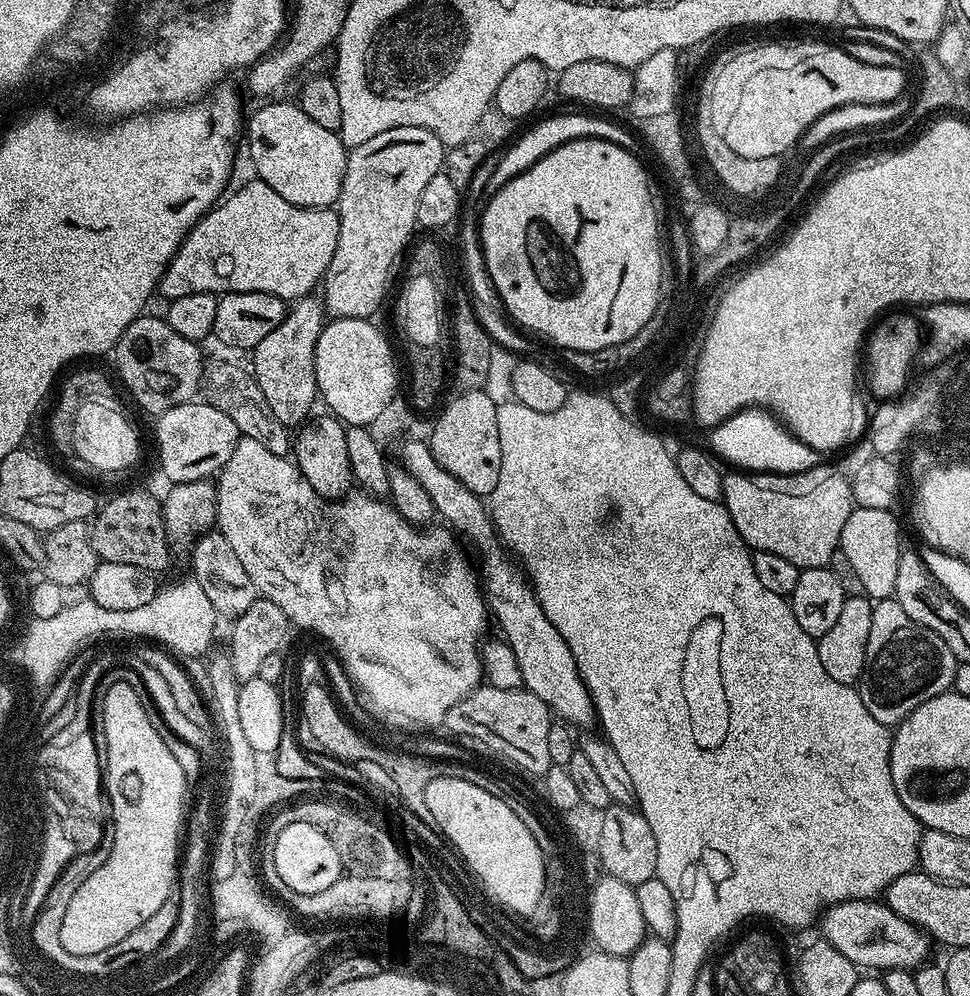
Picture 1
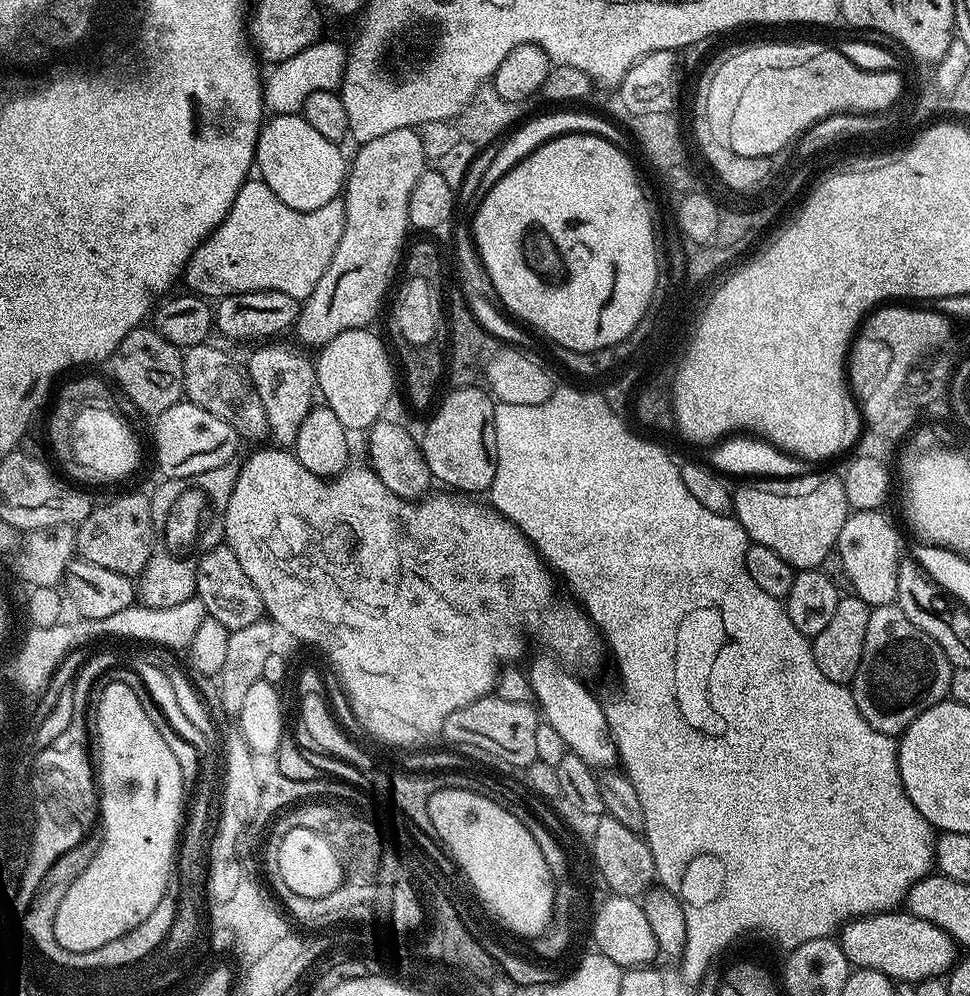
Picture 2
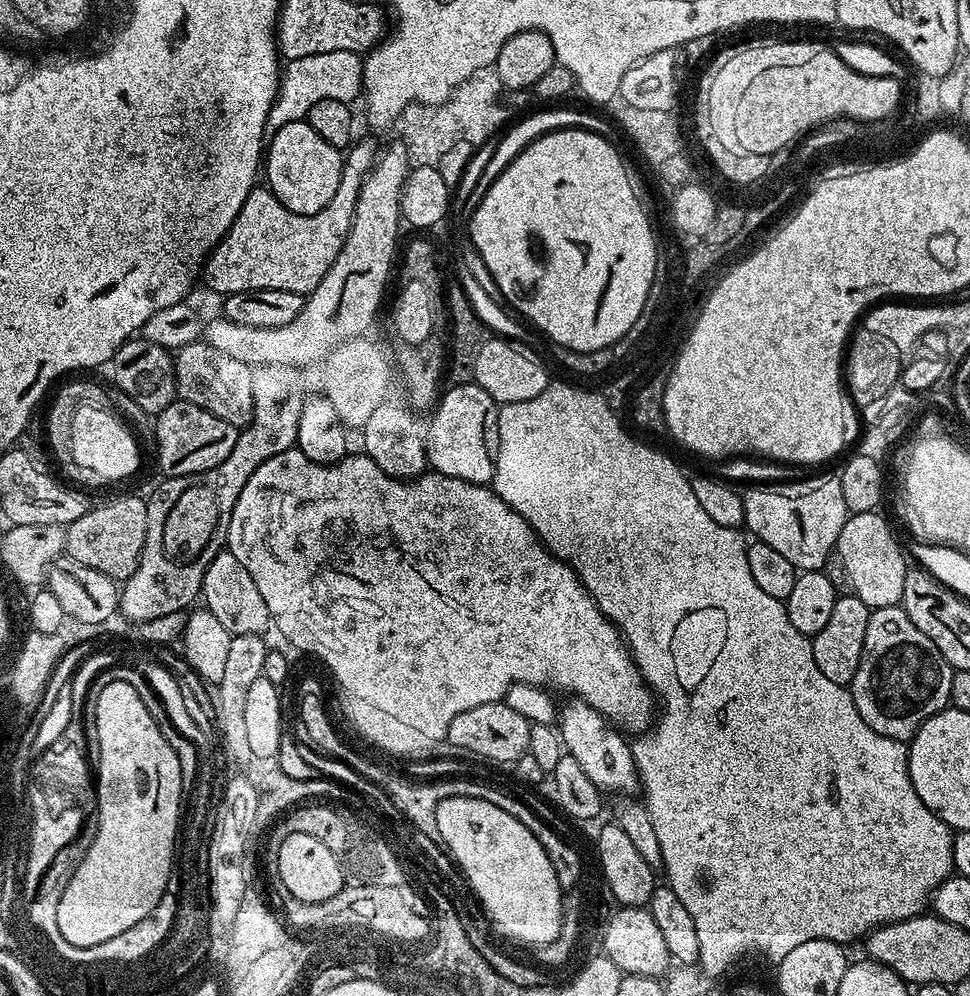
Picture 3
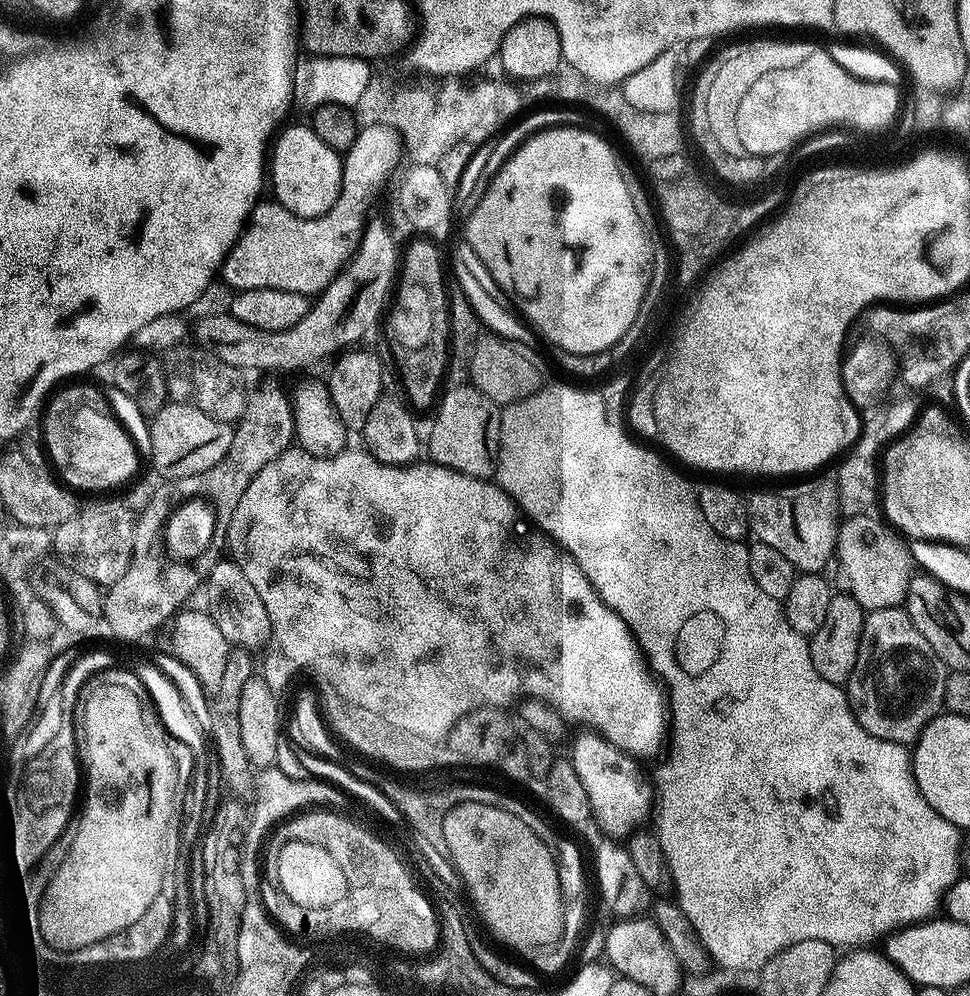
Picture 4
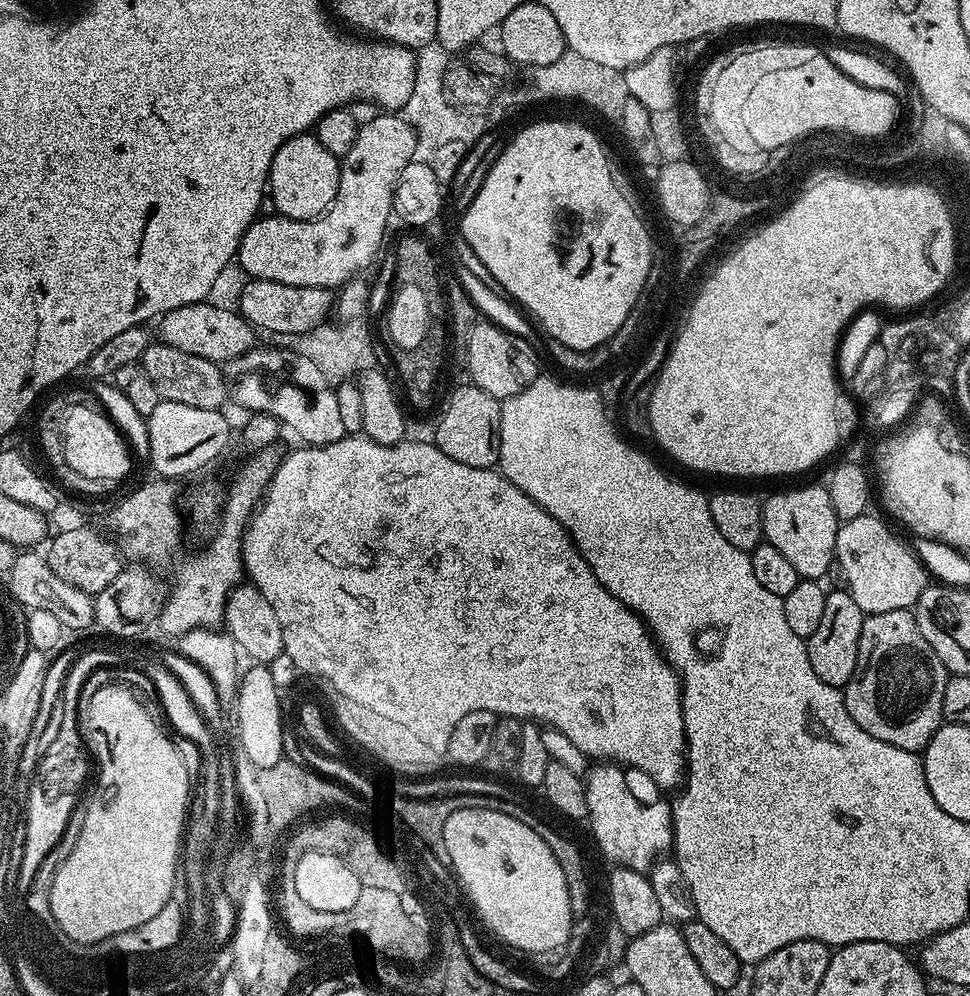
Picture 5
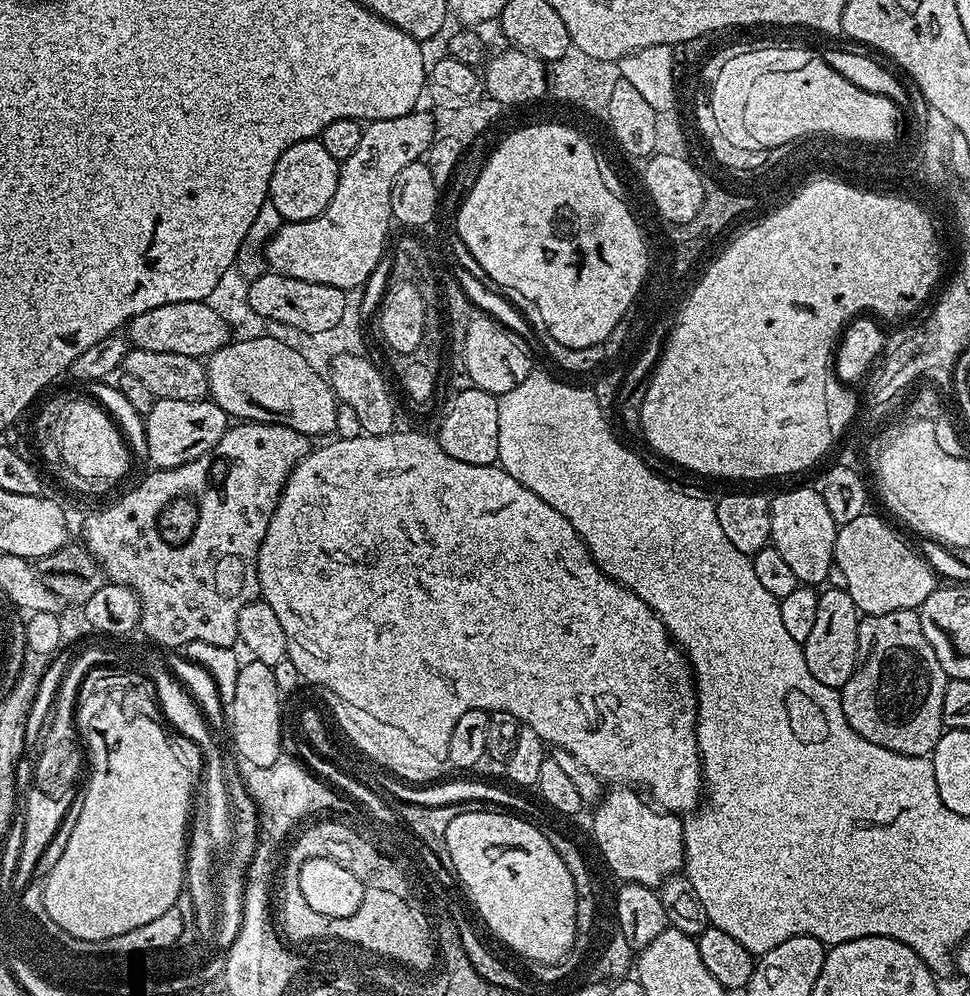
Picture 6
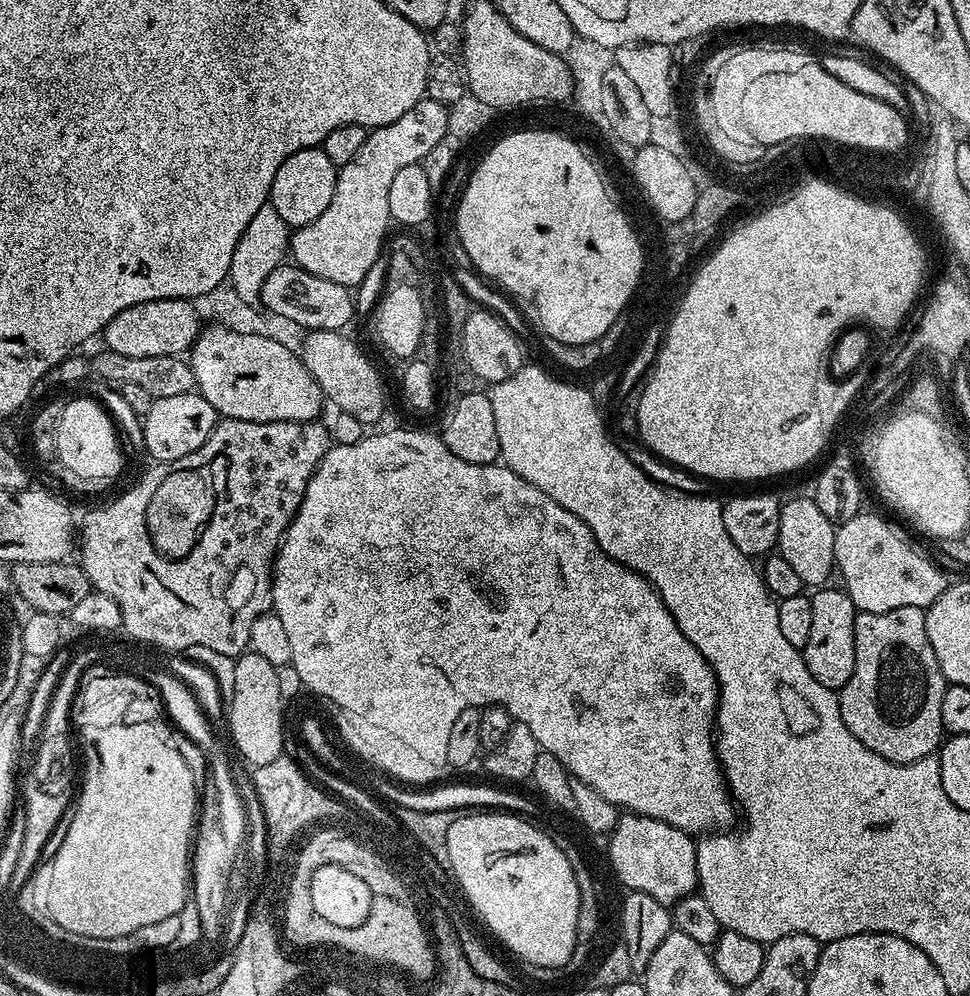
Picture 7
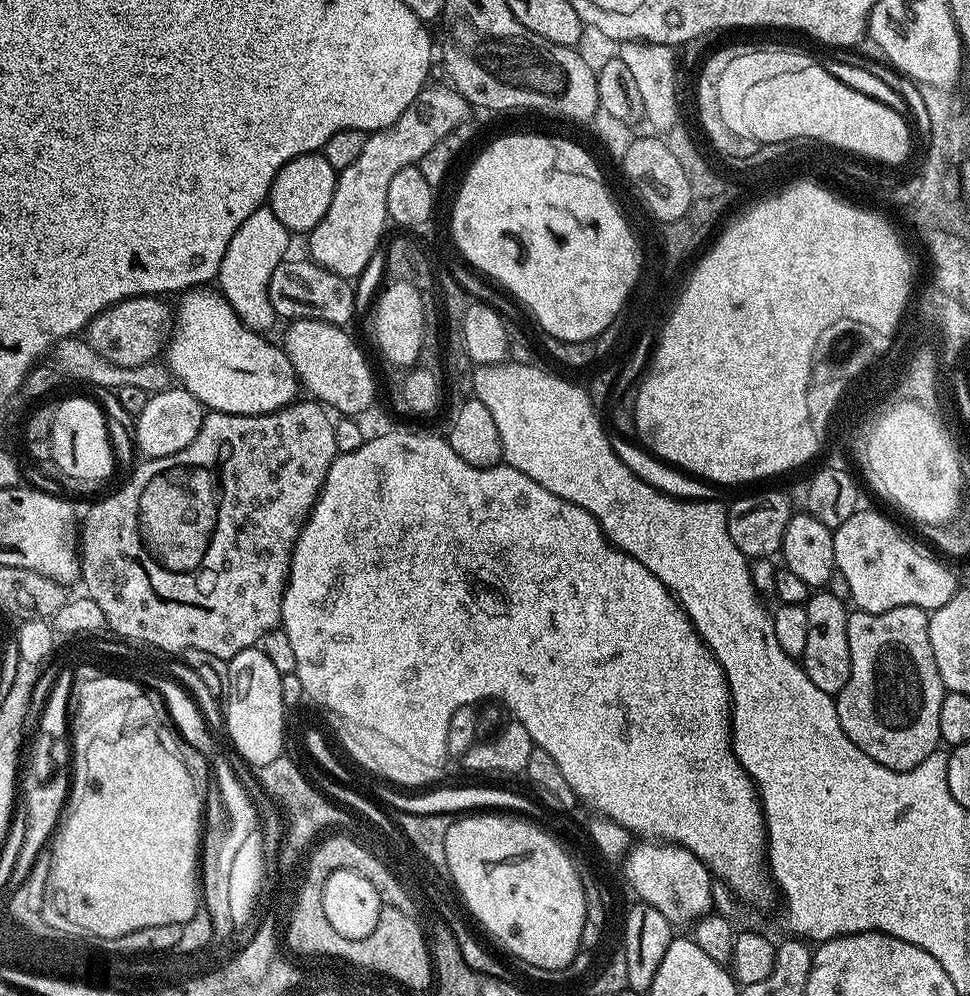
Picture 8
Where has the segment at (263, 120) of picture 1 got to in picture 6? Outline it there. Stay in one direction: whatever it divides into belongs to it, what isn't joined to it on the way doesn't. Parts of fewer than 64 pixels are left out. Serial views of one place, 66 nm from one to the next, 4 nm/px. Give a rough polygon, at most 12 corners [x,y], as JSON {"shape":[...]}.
{"shape":[[320,139],[278,158],[268,200],[285,221],[328,209],[340,164]]}

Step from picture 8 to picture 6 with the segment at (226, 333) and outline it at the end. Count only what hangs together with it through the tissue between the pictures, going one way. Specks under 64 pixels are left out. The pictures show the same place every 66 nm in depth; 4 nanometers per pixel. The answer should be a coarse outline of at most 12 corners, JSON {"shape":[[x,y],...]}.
{"shape":[[275,338],[206,360],[230,418],[315,438],[336,431],[332,385]]}

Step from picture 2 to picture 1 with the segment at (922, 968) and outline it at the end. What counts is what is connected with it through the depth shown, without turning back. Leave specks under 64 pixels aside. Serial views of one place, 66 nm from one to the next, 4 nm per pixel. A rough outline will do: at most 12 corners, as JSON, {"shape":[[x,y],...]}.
{"shape":[[876,898],[825,907],[819,935],[860,970],[915,970],[929,937]]}

